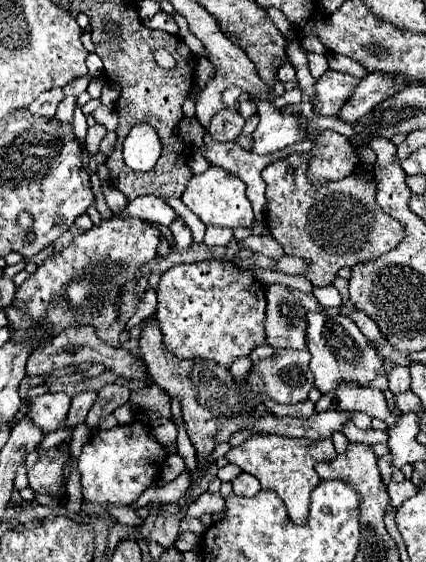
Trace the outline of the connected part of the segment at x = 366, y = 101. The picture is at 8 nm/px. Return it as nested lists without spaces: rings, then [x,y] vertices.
[[[370,73],[364,79],[360,79],[358,87],[352,91],[352,95],[336,113],[336,117],[342,119],[344,123],[356,123],[370,109],[374,109],[374,105],[378,105],[390,95],[390,75]]]

